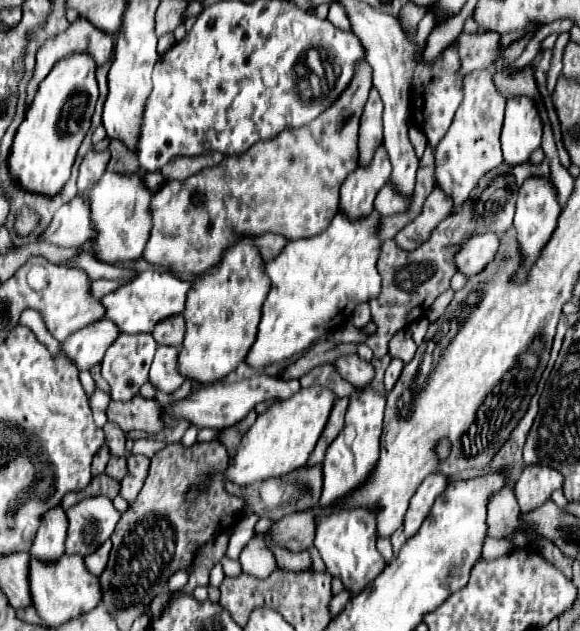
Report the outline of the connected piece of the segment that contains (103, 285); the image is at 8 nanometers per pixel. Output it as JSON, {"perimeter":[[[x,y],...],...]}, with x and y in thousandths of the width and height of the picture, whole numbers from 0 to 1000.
{"perimeter":[[[160,444],[157,447],[157,466],[174,475],[174,469],[181,469],[184,463],[198,463],[202,456],[216,453],[219,447],[222,444]]]}

